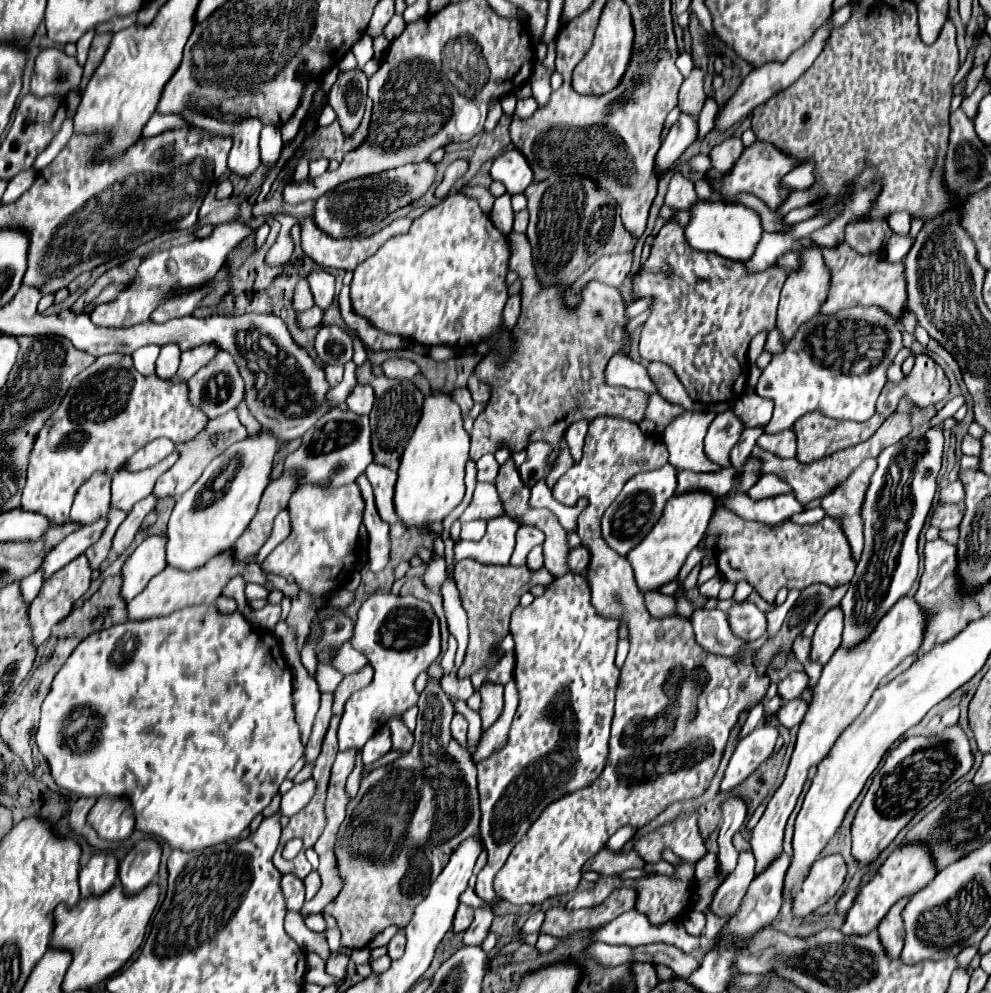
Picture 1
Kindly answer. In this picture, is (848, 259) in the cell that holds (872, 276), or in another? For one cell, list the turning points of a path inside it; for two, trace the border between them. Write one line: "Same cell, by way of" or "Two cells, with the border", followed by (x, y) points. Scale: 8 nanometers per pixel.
Same cell, by way of (856, 275)

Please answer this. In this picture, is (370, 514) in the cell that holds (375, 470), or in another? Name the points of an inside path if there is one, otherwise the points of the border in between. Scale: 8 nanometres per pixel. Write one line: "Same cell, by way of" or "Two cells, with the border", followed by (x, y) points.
Two cells, with the border (365, 474), (372, 486), (378, 513), (391, 526)

